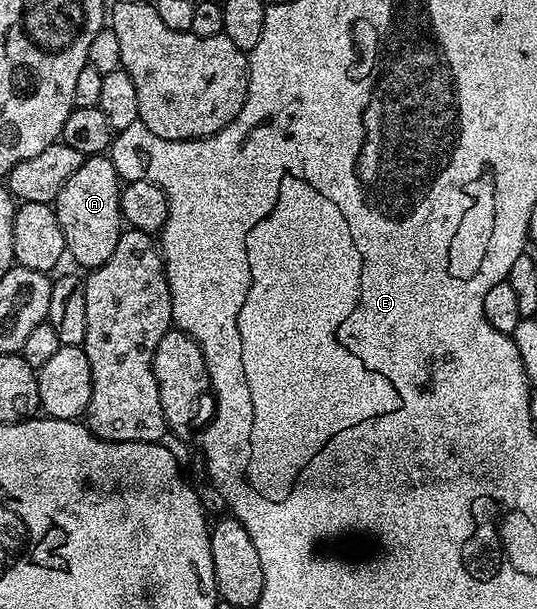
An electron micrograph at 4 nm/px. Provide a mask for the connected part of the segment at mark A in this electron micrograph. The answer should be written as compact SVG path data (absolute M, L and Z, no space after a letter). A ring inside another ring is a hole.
M97 155L86 157L82 167L66 179L66 187L58 191L54 208L58 215L58 223L62 227L66 253L73 257L84 271L98 268L110 255L114 255L114 247L118 247L118 239L122 232L120 216L120 191L122 179L116 173L111 156Z

